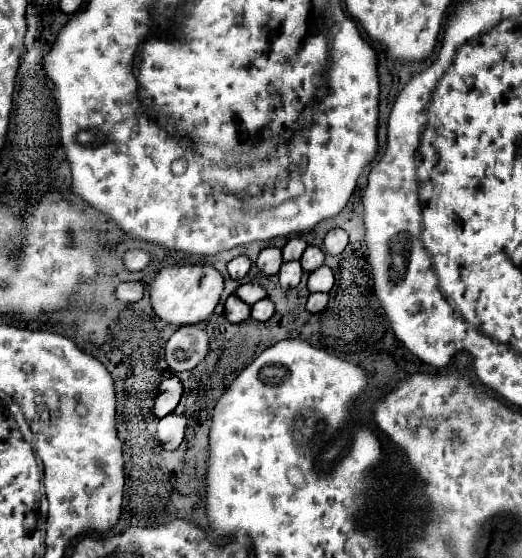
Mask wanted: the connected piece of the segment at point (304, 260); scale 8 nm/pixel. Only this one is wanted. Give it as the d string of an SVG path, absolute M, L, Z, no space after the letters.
M307 247L303 257L299 259L299 263L301 263L303 271L311 273L311 271L315 271L315 269L319 269L323 265L323 259L325 259L325 255L323 255L323 251L319 247Z

